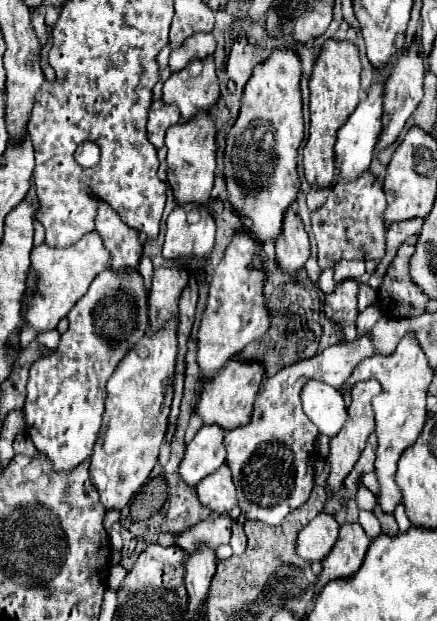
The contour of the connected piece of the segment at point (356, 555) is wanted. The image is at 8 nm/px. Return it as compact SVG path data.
M342 525L334 549L326 559L322 559L322 573L318 575L314 595L318 595L332 579L350 579L360 569L368 547L370 539L366 537L362 525Z

